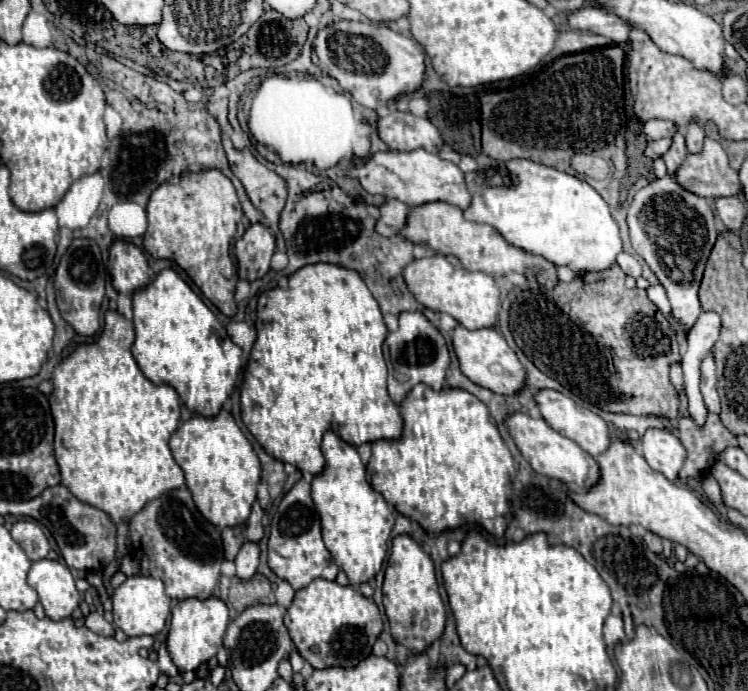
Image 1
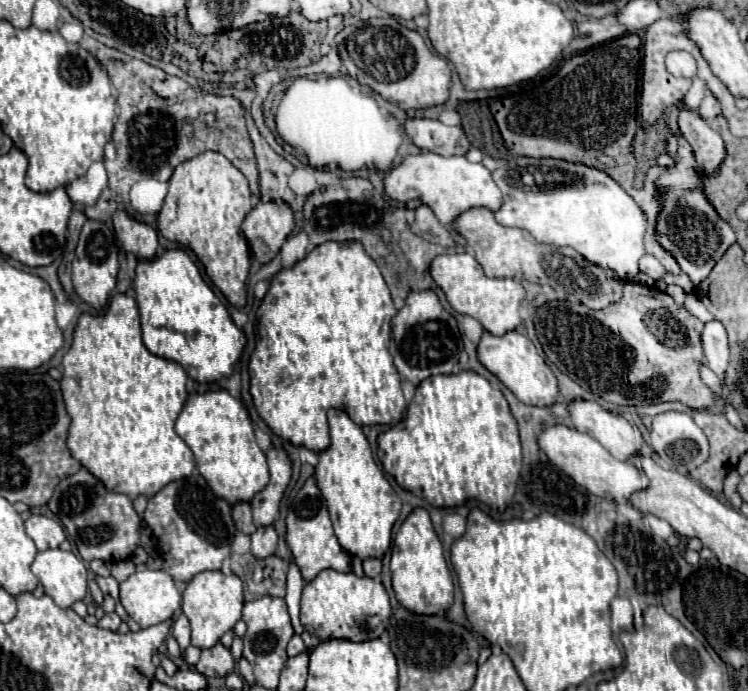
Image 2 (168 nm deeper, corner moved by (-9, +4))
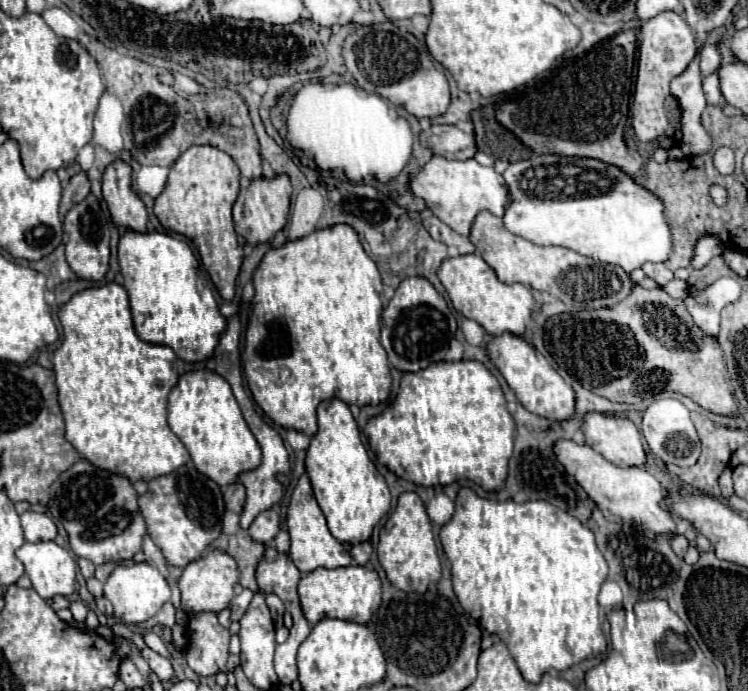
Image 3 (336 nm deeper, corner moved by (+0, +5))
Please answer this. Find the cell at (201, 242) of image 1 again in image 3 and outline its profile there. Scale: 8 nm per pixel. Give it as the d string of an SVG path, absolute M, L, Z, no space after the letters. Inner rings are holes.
M194 145L188 151L184 151L178 157L178 161L170 167L168 183L166 183L164 191L158 195L156 205L154 205L156 217L168 231L182 233L196 245L210 279L214 281L218 293L226 301L230 301L234 297L234 283L236 283L236 277L238 277L238 271L242 265L242 249L238 245L238 235L236 235L234 223L232 223L232 205L238 197L238 189L240 189L240 171L238 171L234 159L230 159L230 155L226 155L224 151L220 151L212 145Z

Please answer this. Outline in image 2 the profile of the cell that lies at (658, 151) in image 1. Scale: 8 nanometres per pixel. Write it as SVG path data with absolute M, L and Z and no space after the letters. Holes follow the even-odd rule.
M681 110L679 132L691 144L691 148L695 152L697 166L703 172L707 172L709 176L719 172L719 164L727 156L725 142L715 130L709 128L709 124L697 112Z

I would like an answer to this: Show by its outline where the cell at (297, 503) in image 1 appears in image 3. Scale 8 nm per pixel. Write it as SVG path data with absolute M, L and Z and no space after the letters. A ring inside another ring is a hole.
M302 475L300 477L300 481L298 481L294 493L292 493L292 499L290 499L290 505L288 505L288 515L286 515L286 527L288 527L290 539L292 539L292 545L290 545L288 555L290 555L290 559L294 561L294 565L302 573L314 571L318 567L338 569L338 567L348 567L352 563L352 555L328 531L324 513L322 513L322 509L318 507L316 499L314 499L314 493L312 493L308 475Z

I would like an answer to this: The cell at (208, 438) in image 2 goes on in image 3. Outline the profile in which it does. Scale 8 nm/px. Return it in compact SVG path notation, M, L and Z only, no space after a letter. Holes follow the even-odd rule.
M198 369L180 377L168 397L168 423L186 445L196 469L218 485L234 483L238 473L250 471L260 463L258 441L242 417L228 381L214 371Z

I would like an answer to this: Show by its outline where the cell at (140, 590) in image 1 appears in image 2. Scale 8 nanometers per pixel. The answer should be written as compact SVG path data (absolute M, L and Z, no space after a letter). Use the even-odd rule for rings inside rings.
M137 568L125 582L121 582L121 604L127 610L127 614L141 626L149 628L153 624L161 624L163 620L173 618L173 614L181 608L181 594L175 588L171 576L167 576L161 570L149 570L149 568Z

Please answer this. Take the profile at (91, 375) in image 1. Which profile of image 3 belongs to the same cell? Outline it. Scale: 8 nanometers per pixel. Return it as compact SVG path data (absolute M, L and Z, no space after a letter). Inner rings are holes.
M106 283L74 293L58 311L62 323L62 343L54 351L52 365L56 373L58 401L66 421L66 439L92 465L110 473L126 475L132 483L138 479L150 481L182 467L190 455L184 443L168 427L168 395L178 383L176 355L166 345L152 345L142 341L132 325L128 293L118 283Z

